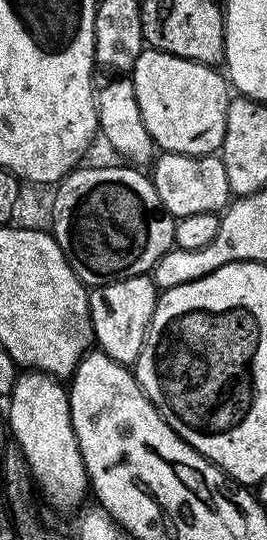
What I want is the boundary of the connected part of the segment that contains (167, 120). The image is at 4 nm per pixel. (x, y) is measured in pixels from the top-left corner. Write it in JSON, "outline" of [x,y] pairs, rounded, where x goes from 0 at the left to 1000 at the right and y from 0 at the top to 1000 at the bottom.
{"outline":[[[547,91],[524,100],[517,113],[502,113],[487,144],[502,157],[502,172],[517,180],[517,202],[532,202],[532,224],[547,224],[547,239],[569,263],[603,281],[805,287],[839,270],[861,161],[843,141],[828,133],[820,139],[809,130],[805,122],[730,117],[581,91]]]}

